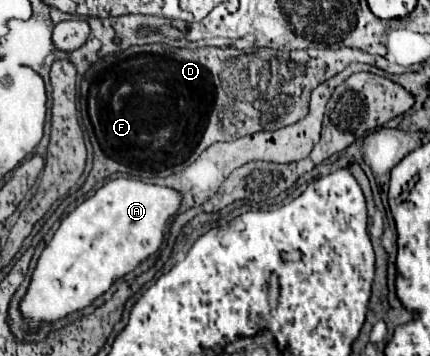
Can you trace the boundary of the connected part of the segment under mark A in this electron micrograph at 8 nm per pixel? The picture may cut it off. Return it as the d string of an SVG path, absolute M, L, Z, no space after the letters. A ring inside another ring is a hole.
M117 178L101 186L91 198L79 204L59 226L43 250L21 312L29 330L41 322L55 322L69 312L87 308L97 296L109 290L115 278L131 272L137 264L159 250L163 230L179 210L179 192L145 184L131 178Z

